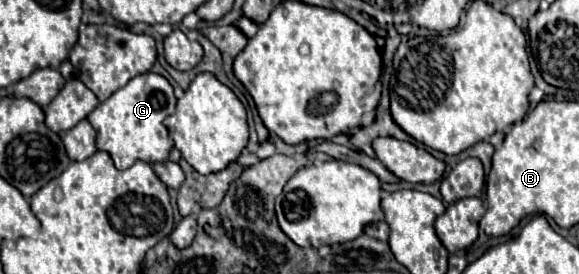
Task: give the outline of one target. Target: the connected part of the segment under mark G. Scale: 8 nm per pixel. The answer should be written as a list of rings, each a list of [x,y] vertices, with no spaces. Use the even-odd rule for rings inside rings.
[[[144,72],[134,76],[124,88],[120,88],[108,100],[98,104],[96,110],[88,114],[88,122],[96,130],[96,148],[106,150],[118,170],[126,170],[138,160],[148,164],[168,160],[174,142],[168,136],[164,120],[174,114],[174,110],[176,96],[170,82],[160,74]]]

